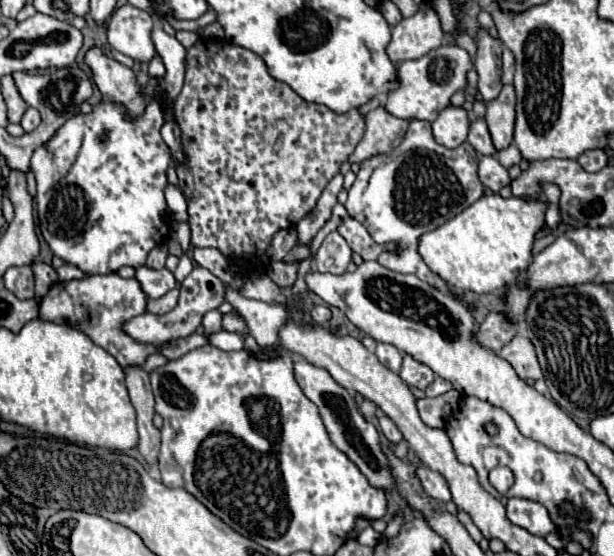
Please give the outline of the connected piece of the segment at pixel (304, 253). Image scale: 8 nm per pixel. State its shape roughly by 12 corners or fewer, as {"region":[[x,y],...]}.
{"region":[[310,243],[296,245],[286,257],[284,263],[302,263],[308,259]]}

